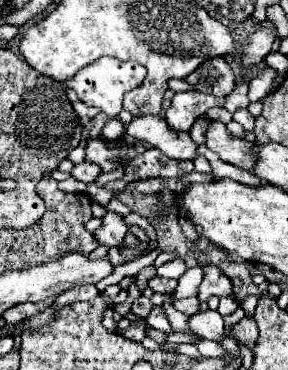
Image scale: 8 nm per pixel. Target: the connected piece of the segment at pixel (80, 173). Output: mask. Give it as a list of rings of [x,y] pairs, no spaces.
[[[81,162],[81,164],[75,164],[73,170],[71,170],[71,176],[77,178],[77,180],[81,180],[81,182],[85,182],[85,184],[93,182],[99,174],[101,174],[101,168],[99,168],[97,164],[93,164],[93,162]]]

